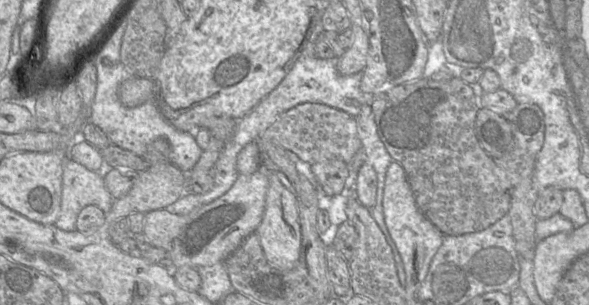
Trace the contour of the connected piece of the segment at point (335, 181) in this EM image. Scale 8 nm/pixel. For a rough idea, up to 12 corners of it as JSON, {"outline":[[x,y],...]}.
{"outline":[[340,159],[315,162],[311,172],[328,196],[340,194],[349,176]]}

